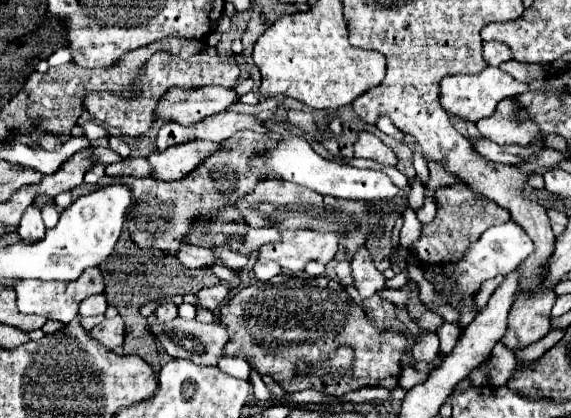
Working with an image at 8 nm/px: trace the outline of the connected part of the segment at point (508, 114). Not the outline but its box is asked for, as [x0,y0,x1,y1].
[476,98,540,146]

